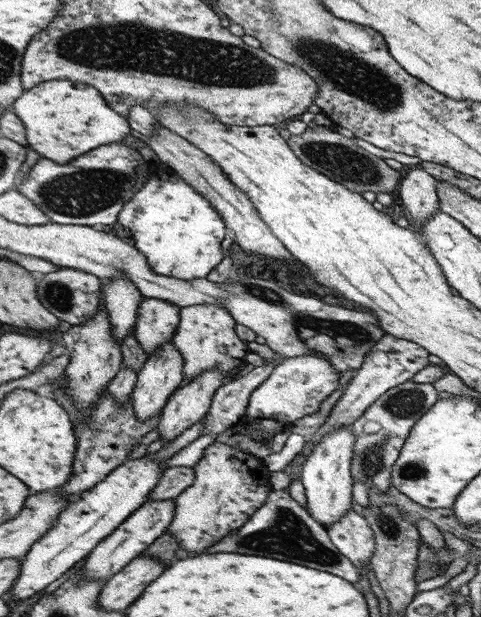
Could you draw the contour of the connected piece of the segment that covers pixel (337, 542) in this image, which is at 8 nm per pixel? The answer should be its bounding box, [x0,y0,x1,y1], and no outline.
[323,509,375,594]

